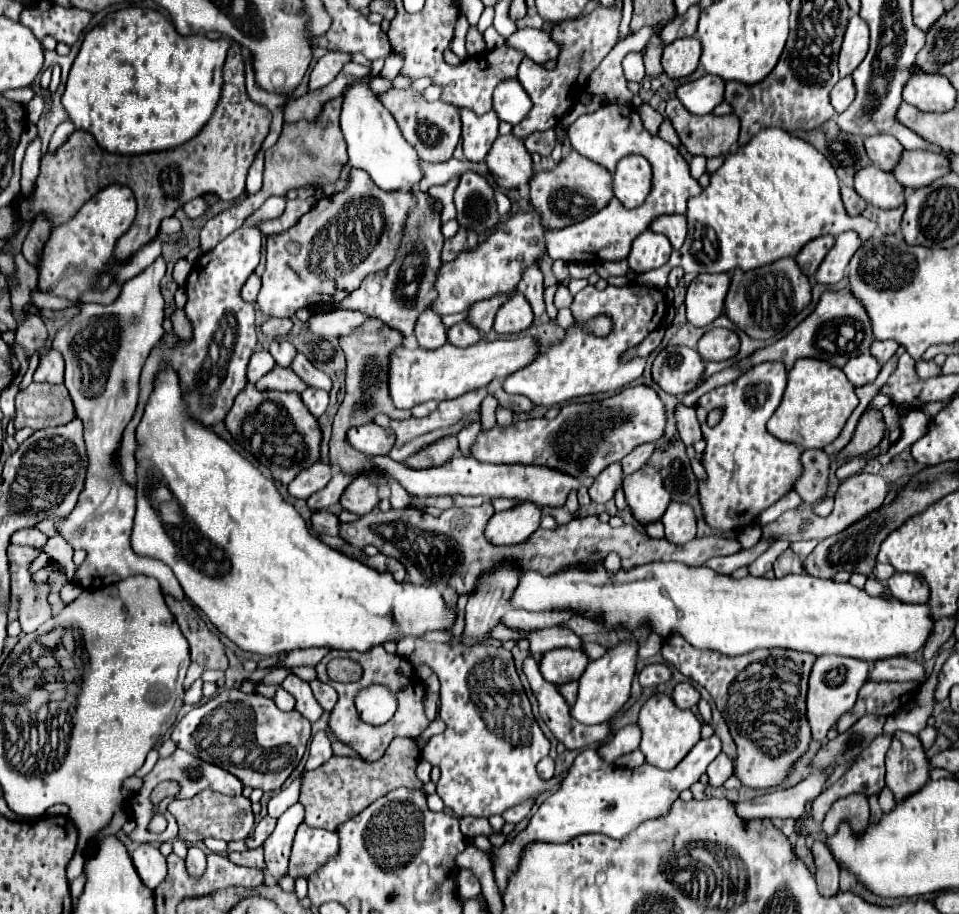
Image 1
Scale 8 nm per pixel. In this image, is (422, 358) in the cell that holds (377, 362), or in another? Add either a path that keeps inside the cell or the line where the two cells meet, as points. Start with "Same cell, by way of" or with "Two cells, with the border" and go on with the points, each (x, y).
Two cells, with the border (400, 347), (394, 349), (394, 352), (390, 355), (389, 358), (388, 389), (392, 403), (398, 409), (411, 410)

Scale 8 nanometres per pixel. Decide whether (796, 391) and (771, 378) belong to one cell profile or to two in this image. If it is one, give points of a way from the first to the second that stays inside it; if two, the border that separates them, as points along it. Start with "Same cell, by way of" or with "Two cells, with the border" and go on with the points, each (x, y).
Two cells, with the border (787, 371), (787, 387), (784, 391), (782, 402), (770, 417), (766, 427), (774, 437), (799, 445), (803, 450)

